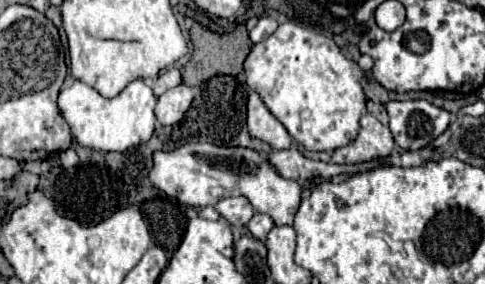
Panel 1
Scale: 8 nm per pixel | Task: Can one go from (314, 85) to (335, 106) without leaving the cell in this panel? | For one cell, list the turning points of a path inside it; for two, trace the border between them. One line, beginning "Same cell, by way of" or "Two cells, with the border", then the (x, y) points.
Same cell, by way of (328, 105)

